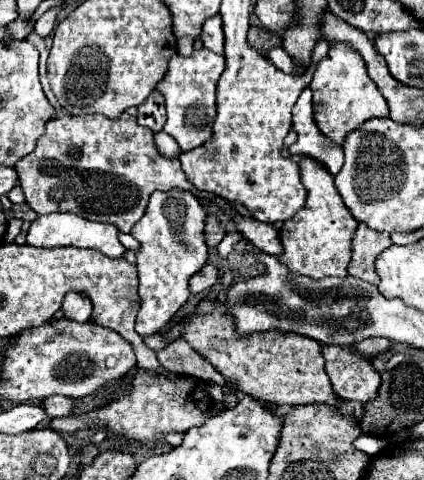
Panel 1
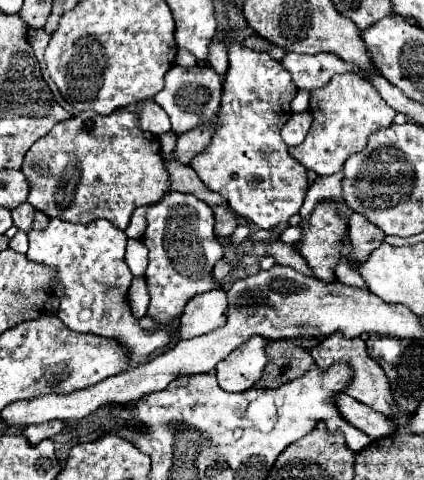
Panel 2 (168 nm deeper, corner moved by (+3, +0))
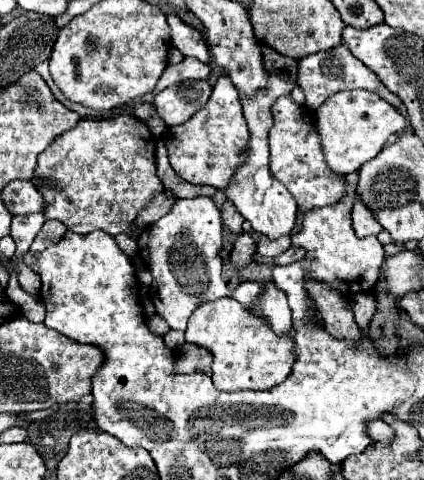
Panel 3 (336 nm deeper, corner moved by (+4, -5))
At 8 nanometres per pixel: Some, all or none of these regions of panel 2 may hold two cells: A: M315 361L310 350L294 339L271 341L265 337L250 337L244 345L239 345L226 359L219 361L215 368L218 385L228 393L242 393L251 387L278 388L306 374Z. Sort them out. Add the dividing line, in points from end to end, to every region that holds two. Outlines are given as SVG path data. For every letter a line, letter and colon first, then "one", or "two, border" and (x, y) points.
A: two, border (267, 340), (264, 345), (264, 351), (268, 360), (261, 375), (253, 384), (254, 386)

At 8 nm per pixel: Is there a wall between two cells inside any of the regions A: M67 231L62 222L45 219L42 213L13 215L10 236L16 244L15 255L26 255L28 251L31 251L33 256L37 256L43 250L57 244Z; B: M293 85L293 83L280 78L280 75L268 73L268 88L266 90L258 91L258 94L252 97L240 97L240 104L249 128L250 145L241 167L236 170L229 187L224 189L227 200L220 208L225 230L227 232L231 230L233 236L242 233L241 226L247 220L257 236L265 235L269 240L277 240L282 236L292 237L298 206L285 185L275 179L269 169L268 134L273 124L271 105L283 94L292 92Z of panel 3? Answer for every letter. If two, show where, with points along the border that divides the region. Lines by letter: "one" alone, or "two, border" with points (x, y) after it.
A: two, border (46, 219), (32, 240), (29, 247), (30, 250)
B: two, border (227, 199), (236, 209), (245, 219)

